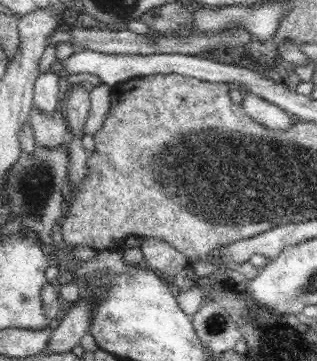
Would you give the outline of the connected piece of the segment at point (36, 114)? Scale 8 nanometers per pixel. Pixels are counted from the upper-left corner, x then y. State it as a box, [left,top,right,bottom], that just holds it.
[29,105,68,148]

